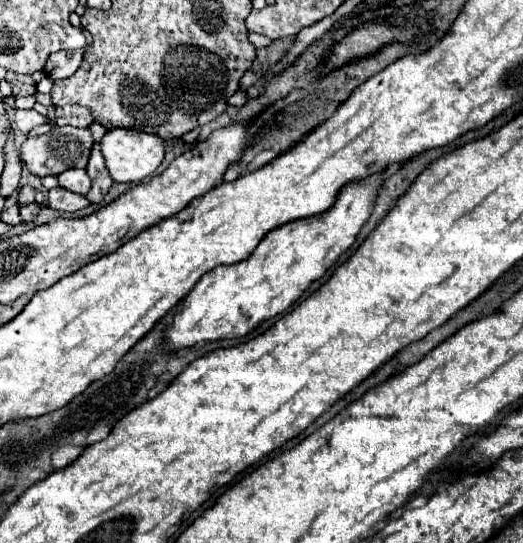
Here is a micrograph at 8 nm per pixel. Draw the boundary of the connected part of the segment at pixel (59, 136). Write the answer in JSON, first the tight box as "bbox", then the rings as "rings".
{"bbox":[21,125,95,177],"rings":[[[55,125],[49,133],[39,135],[39,137],[29,137],[23,143],[21,161],[33,175],[39,175],[39,177],[59,175],[59,173],[63,173],[65,169],[71,169],[71,167],[85,169],[87,161],[89,161],[89,155],[91,155],[91,149],[93,149],[93,143],[95,143],[95,139],[91,137],[89,129]]]}

